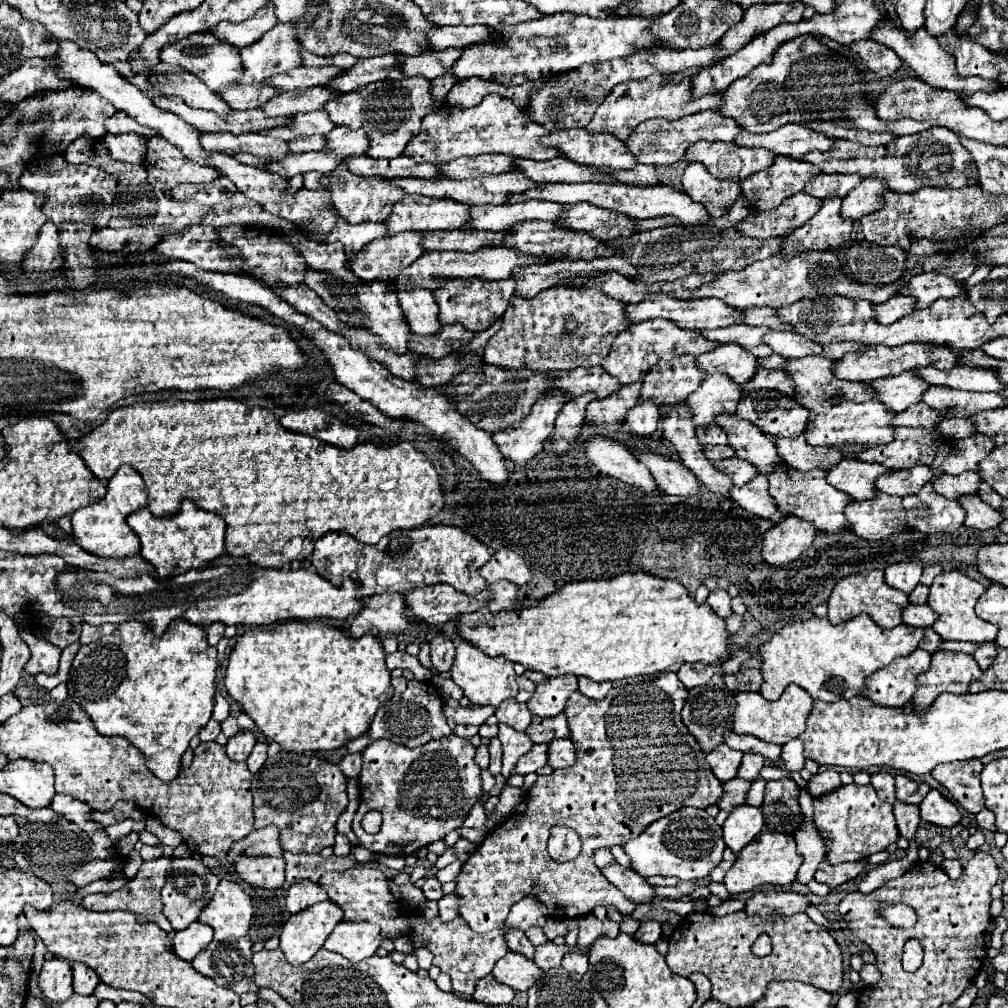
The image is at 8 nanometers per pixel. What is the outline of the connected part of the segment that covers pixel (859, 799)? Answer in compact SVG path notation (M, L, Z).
M855 783L841 785L833 793L815 797L813 805L815 805L813 821L819 833L831 841L831 847L825 857L825 861L829 861L831 865L865 859L873 853L885 851L891 843L899 839L891 803L881 801L871 785L865 785L865 787Z

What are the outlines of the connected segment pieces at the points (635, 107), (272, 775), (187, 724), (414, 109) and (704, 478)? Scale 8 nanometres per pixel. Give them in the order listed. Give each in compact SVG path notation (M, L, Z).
M653 73L653 77L647 77L645 81L629 81L629 83L621 83L613 89L613 93L609 93L609 97L605 97L605 101L597 107L597 113L593 117L593 121L587 125L589 133L613 133L615 137L619 137L621 141L627 141L627 137L631 135L631 131L647 119L681 119L683 115L691 115L697 111L705 111L705 109L717 109L721 103L721 93L717 95L705 95L701 99L693 99L691 97L691 79L683 79L681 83L665 83L669 75L659 75Z
M281 751L269 757L261 771L253 775L251 791L255 799L255 829L275 825L281 833L281 847L289 853L319 853L323 847L333 847L335 843L335 823L343 809L347 807L347 777L333 763L319 761L313 755L297 755Z
M185 619L173 621L163 637L155 637L153 631L139 621L119 625L111 635L101 637L95 643L83 645L73 659L69 671L69 697L89 713L95 729L101 735L125 737L145 755L145 765L161 781L173 781L181 769L181 757L189 747L189 741L207 725L213 713L213 693L217 675L217 649L207 643L205 627L193 625Z
M405 77L405 79L385 79L377 83L369 83L351 93L337 95L335 99L325 103L325 111L329 119L339 127L347 125L351 129L363 127L369 139L367 155L375 159L391 159L399 157L413 135L417 135L421 127L423 115L431 111L429 97L429 81L423 77Z
M685 403L677 405L675 409L669 407L663 417L659 419L659 431L665 439L673 443L677 449L683 465L711 491L725 499L729 499L729 489L733 487L733 481L717 471L711 461L705 457L701 443L697 443L695 437L695 425L691 421L689 407Z

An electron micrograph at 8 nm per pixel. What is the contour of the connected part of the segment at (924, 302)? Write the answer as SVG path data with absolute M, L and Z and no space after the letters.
M919 273L919 275L913 275L905 283L905 289L901 289L901 293L915 297L917 309L925 309L941 297L963 295L965 289L961 287L961 283L949 279L941 273Z

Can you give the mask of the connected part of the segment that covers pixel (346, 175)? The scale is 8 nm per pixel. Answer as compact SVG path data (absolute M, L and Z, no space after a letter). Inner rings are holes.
M339 165L327 175L321 173L305 173L303 175L303 187L305 189L329 189L333 205L339 209L339 213L353 225L357 223L381 223L389 217L393 205L405 195L401 189L397 189L389 179L381 177L357 177L345 169L345 165Z

